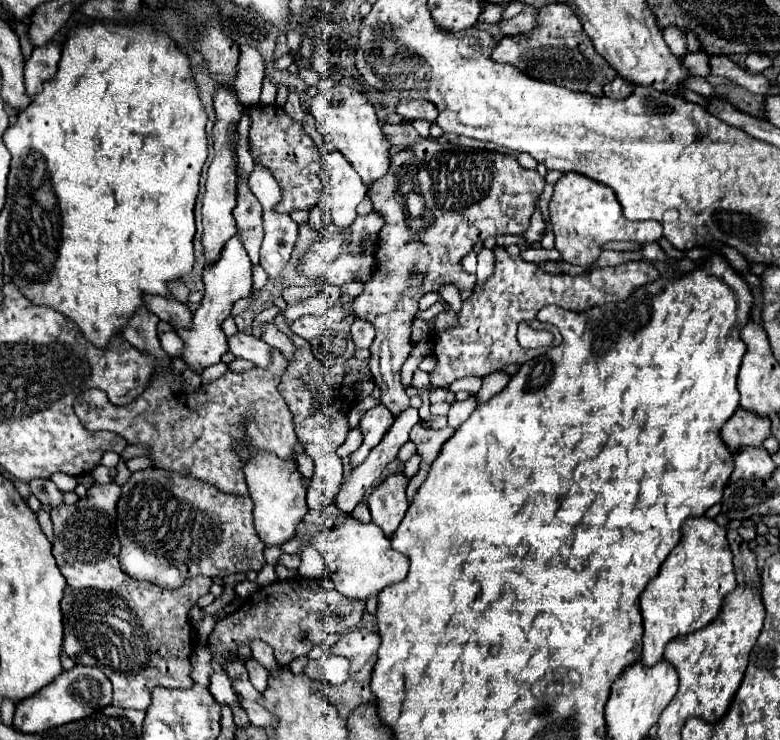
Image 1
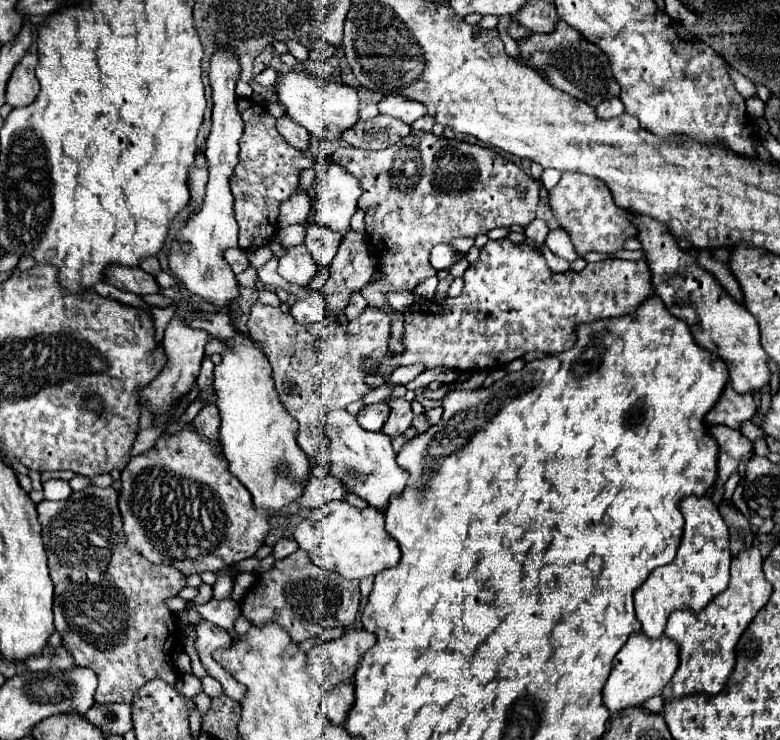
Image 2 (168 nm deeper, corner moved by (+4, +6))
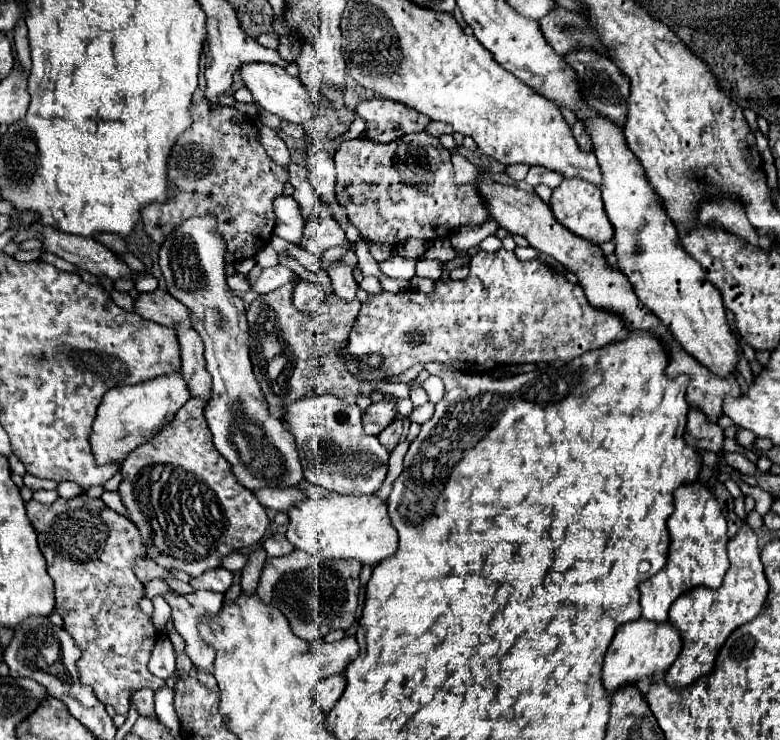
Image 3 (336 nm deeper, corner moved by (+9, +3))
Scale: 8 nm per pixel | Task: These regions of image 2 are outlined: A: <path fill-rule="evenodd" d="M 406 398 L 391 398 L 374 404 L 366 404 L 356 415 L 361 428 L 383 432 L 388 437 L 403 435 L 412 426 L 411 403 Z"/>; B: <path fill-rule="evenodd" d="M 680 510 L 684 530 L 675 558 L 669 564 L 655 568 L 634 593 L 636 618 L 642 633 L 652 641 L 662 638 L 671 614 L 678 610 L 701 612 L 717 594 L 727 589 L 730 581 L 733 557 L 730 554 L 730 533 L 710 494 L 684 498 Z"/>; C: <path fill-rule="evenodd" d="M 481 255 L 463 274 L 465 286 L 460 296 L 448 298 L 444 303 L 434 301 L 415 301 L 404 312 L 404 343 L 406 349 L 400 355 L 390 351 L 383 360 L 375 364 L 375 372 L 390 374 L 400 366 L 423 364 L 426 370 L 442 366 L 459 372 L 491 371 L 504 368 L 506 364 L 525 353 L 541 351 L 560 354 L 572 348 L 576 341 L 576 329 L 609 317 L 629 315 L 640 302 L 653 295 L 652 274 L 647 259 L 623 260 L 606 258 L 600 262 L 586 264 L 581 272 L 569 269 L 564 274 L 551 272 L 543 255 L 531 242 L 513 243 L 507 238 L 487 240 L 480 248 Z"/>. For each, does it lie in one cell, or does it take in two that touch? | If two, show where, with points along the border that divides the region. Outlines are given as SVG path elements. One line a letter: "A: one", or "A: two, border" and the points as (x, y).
A: two, border (386, 401), (389, 413), (380, 427), (380, 431)
B: one
C: one

